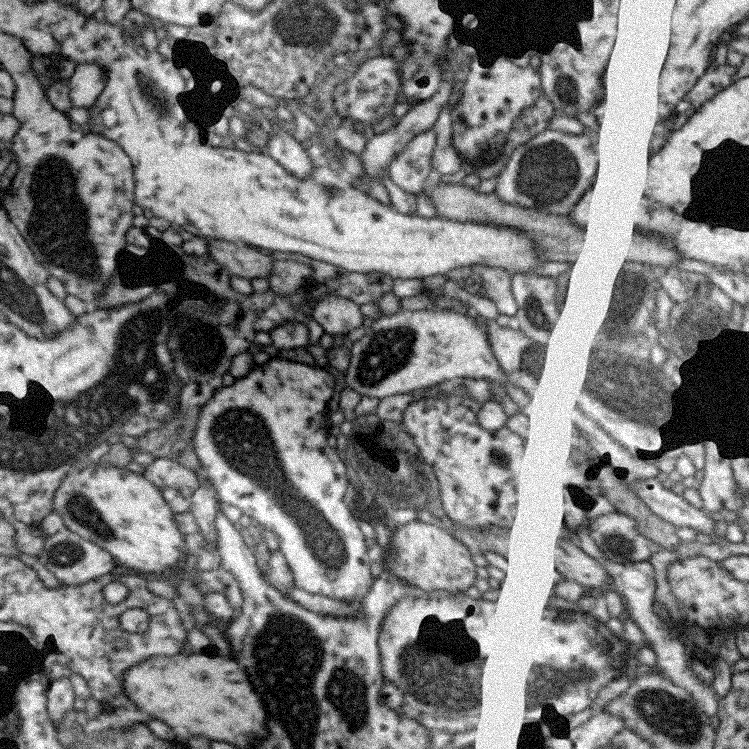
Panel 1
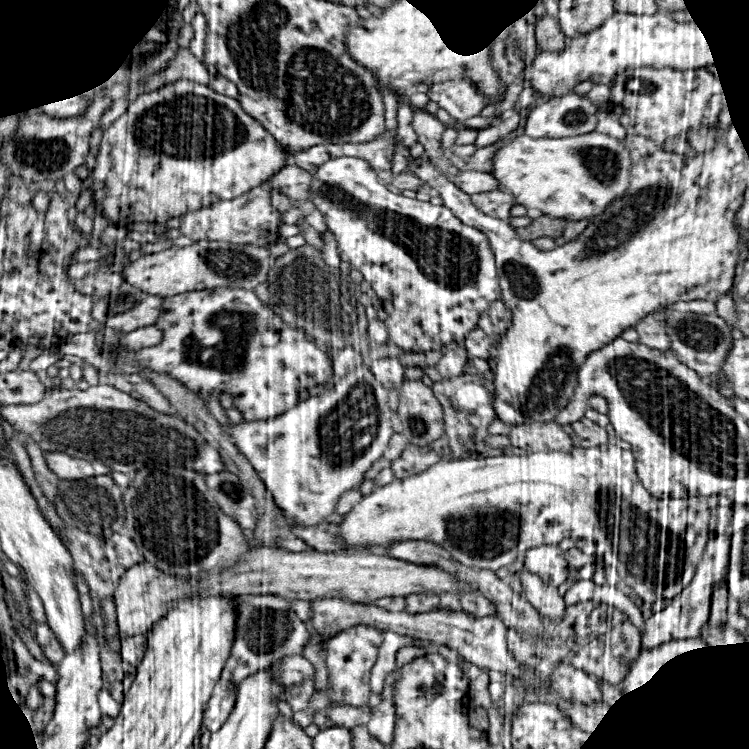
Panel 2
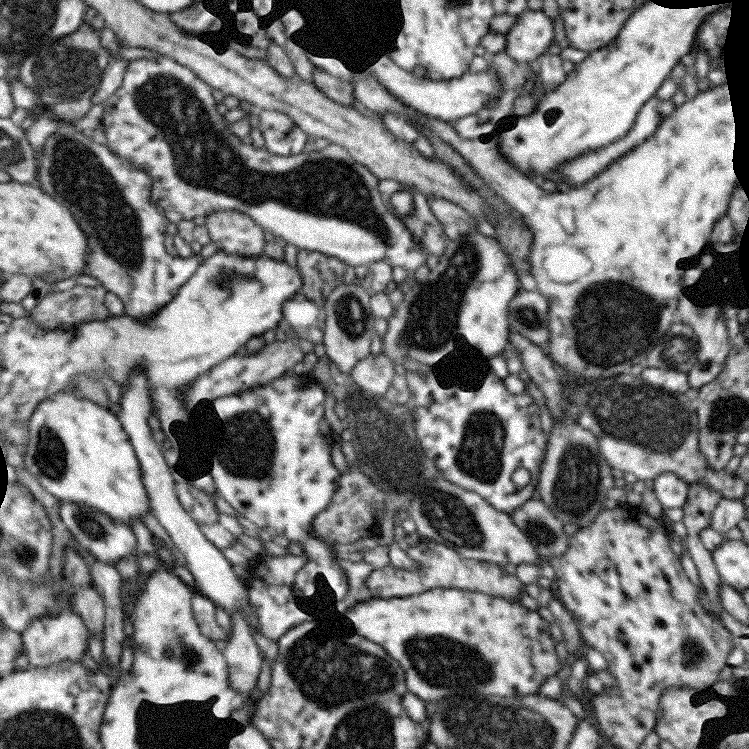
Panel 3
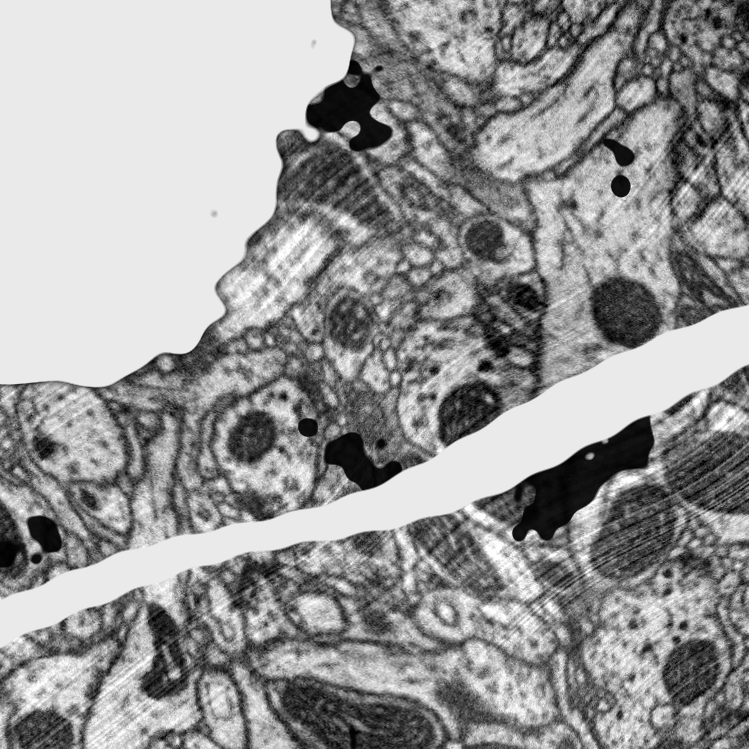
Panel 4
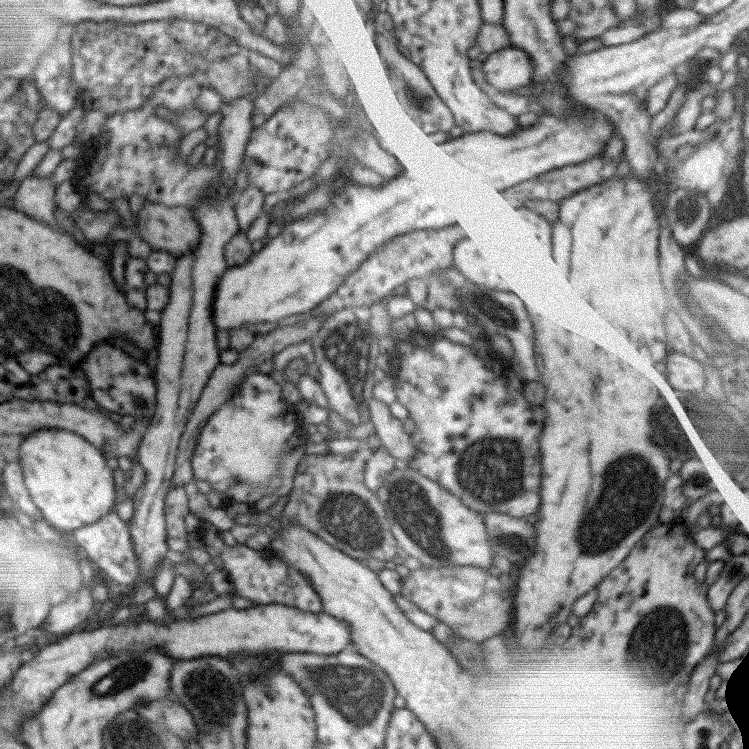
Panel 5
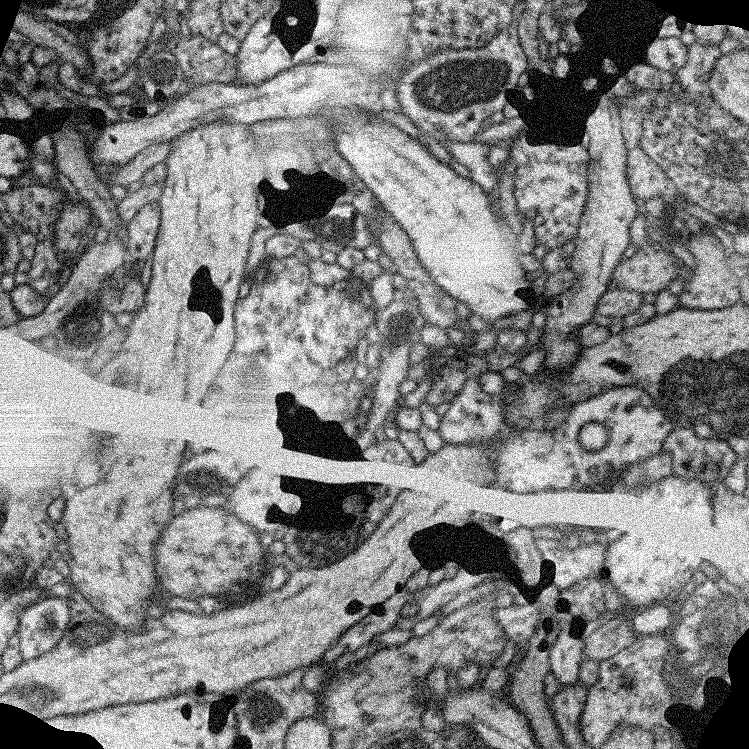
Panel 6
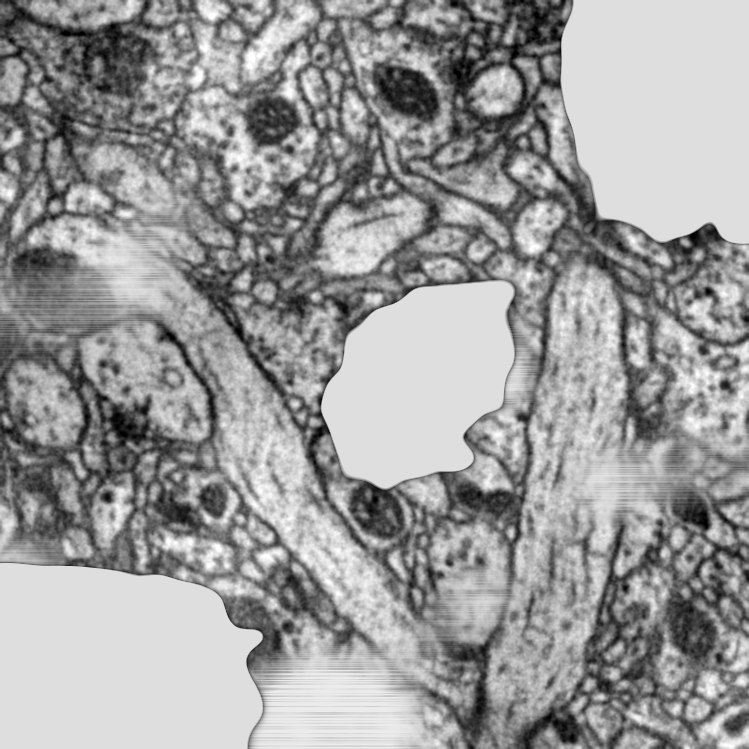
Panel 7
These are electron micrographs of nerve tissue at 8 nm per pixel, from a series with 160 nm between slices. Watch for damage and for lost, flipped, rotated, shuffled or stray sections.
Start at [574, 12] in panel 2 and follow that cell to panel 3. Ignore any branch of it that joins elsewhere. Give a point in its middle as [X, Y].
[67, 638]

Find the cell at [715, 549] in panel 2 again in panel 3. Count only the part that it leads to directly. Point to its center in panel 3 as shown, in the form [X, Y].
[199, 18]

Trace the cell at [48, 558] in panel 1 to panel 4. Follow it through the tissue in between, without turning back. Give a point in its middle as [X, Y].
[110, 506]

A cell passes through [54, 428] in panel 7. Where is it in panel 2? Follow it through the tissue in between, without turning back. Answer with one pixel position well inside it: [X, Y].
[576, 177]

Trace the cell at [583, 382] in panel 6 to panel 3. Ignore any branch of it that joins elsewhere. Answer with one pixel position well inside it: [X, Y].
[31, 234]

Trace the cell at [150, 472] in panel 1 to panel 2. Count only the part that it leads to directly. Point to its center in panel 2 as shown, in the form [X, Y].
[495, 203]

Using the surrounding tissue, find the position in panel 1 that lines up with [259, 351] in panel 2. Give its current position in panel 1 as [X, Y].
[449, 432]

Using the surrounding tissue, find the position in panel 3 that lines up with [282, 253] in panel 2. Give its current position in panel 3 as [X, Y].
[416, 518]

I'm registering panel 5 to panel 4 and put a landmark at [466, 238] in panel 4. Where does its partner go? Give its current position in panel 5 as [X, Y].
[451, 259]

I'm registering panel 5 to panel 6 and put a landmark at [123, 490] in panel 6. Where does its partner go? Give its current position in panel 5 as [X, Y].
[553, 567]

